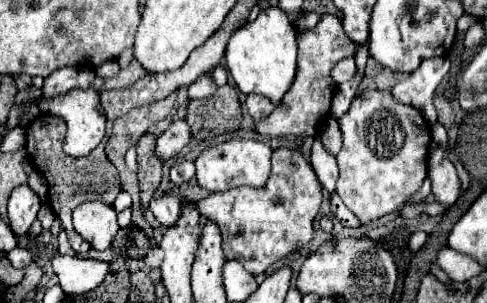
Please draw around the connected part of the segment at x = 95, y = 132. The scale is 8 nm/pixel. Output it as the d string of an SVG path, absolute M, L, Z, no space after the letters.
M89 88L89 90L71 90L63 96L51 98L51 100L39 100L39 108L43 114L53 114L53 116L61 116L67 122L67 136L65 136L65 144L63 150L69 156L87 156L105 136L105 114L103 114L103 106L99 100L99 92Z

